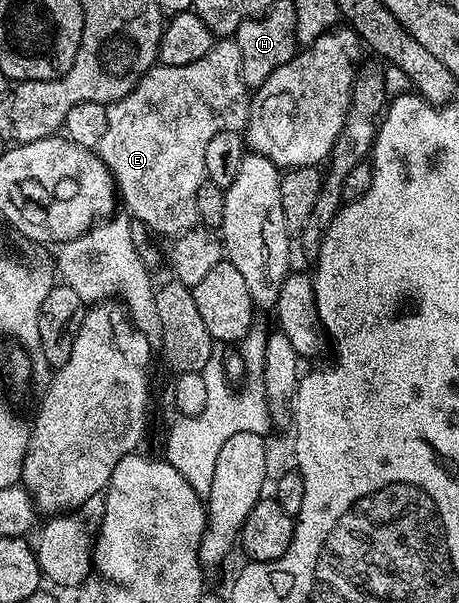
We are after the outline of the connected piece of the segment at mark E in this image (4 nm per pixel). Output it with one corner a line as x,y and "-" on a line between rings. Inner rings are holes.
220,38
205,56
190,66
160,64
136,83
126,98
106,107
106,130
98,149
100,160
112,172
119,199
133,221
142,223
149,233
161,232
175,238
197,227
198,186
206,182
206,145
219,132
240,132
248,123
252,96
242,78
242,50
235,39

